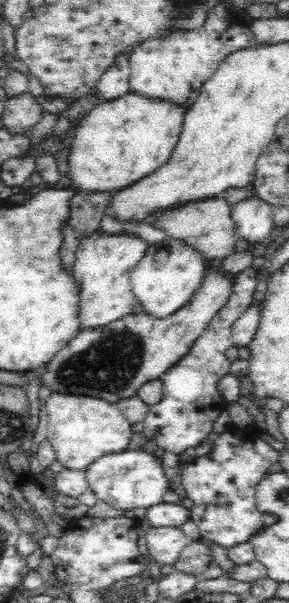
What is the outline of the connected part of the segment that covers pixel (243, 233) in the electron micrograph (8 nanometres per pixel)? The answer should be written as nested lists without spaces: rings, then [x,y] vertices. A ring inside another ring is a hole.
[[[254,193],[231,206],[231,219],[237,237],[257,243],[264,240],[273,228],[272,205]]]

